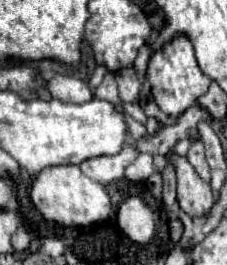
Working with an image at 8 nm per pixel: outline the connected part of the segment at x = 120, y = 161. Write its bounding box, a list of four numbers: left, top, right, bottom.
[81,142,139,186]

